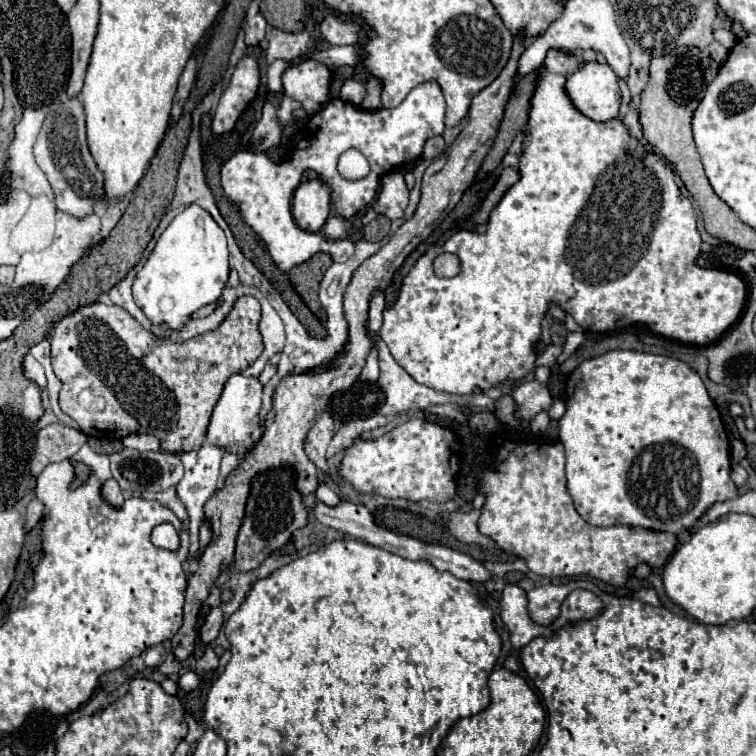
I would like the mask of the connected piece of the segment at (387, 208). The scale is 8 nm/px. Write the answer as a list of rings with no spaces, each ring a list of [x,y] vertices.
[[[392,171],[382,177],[382,187],[372,203],[372,209],[376,213],[386,215],[388,219],[400,219],[404,215],[404,209],[408,205],[408,187],[404,183],[402,171]]]

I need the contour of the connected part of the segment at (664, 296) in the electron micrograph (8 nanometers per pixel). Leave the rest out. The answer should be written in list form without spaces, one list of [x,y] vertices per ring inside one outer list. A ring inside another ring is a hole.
[[[548,51],[546,61],[544,61],[544,69],[542,69],[540,79],[538,79],[536,93],[530,101],[532,109],[530,109],[530,119],[528,119],[526,137],[524,137],[524,145],[522,145],[524,153],[520,157],[520,175],[522,175],[520,181],[516,185],[512,185],[506,191],[506,195],[502,197],[502,201],[494,207],[486,233],[458,231],[450,239],[446,239],[442,247],[436,247],[436,245],[430,247],[414,263],[414,267],[408,271],[408,275],[404,277],[394,305],[384,309],[384,323],[382,323],[380,335],[382,335],[384,343],[388,345],[396,363],[400,367],[408,369],[408,373],[418,383],[424,383],[432,389],[440,389],[440,391],[446,391],[446,393],[466,395],[466,393],[474,393],[476,389],[500,387],[504,383],[512,383],[512,381],[518,381],[518,379],[526,377],[534,369],[534,361],[536,361],[534,345],[540,338],[542,333],[541,320],[548,313],[550,305],[558,305],[560,309],[564,309],[586,331],[596,331],[596,333],[618,331],[618,329],[624,329],[624,327],[634,325],[634,323],[644,323],[644,325],[650,325],[650,329],[654,333],[660,333],[664,337],[670,337],[670,339],[682,341],[682,343],[692,343],[692,345],[715,343],[718,341],[718,337],[722,337],[738,321],[738,317],[742,313],[742,307],[744,307],[744,299],[746,299],[746,287],[744,287],[740,277],[736,277],[734,273],[718,271],[718,269],[708,271],[708,269],[704,269],[696,263],[676,265],[678,259],[696,259],[700,255],[702,239],[700,239],[700,233],[696,229],[694,207],[680,193],[680,189],[674,181],[672,167],[666,161],[662,161],[656,153],[646,151],[646,147],[642,143],[638,143],[628,133],[628,129],[624,127],[622,121],[610,119],[606,123],[596,123],[596,121],[584,117],[580,111],[576,111],[576,107],[570,103],[570,99],[564,91],[564,81],[572,71],[578,69],[580,63],[582,63],[580,57],[574,57],[566,51]],[[442,251],[454,253],[460,259],[460,273],[452,279],[438,277],[432,269],[434,257]]]

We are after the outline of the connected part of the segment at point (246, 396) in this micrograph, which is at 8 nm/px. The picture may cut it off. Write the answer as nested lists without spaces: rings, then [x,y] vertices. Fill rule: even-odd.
[[[240,373],[232,375],[226,381],[224,391],[222,391],[222,395],[214,407],[206,439],[224,451],[230,451],[238,457],[244,457],[248,451],[252,451],[252,447],[262,437],[262,427],[260,427],[260,417],[258,417],[260,407],[262,407],[262,385],[260,385],[260,381],[252,379],[252,377],[244,377]]]

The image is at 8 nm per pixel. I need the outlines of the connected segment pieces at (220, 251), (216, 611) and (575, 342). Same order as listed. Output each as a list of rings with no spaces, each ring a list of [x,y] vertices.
[[[188,205],[158,237],[144,267],[136,273],[132,293],[144,315],[164,329],[182,329],[200,307],[214,303],[228,281],[226,235],[212,215],[200,205]]]
[[[214,607],[214,609],[206,615],[204,625],[200,627],[200,639],[202,639],[202,643],[214,641],[216,635],[218,635],[218,631],[220,631],[220,627],[222,627],[222,623],[224,623],[222,611],[220,611],[220,607]]]
[[[571,332],[567,338],[566,342],[564,344],[564,351],[562,354],[558,357],[559,362],[564,362],[565,359],[569,358],[570,355],[572,355],[578,347],[582,345],[582,343],[585,341],[586,335],[582,332]]]

